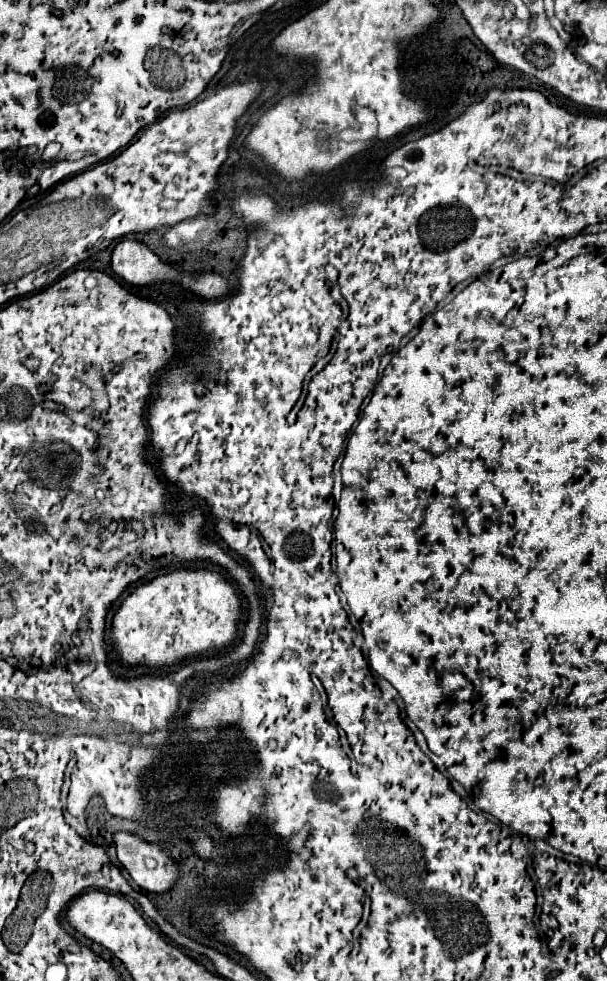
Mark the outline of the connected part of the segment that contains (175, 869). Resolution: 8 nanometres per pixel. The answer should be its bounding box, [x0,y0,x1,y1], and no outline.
[115,832,179,892]

